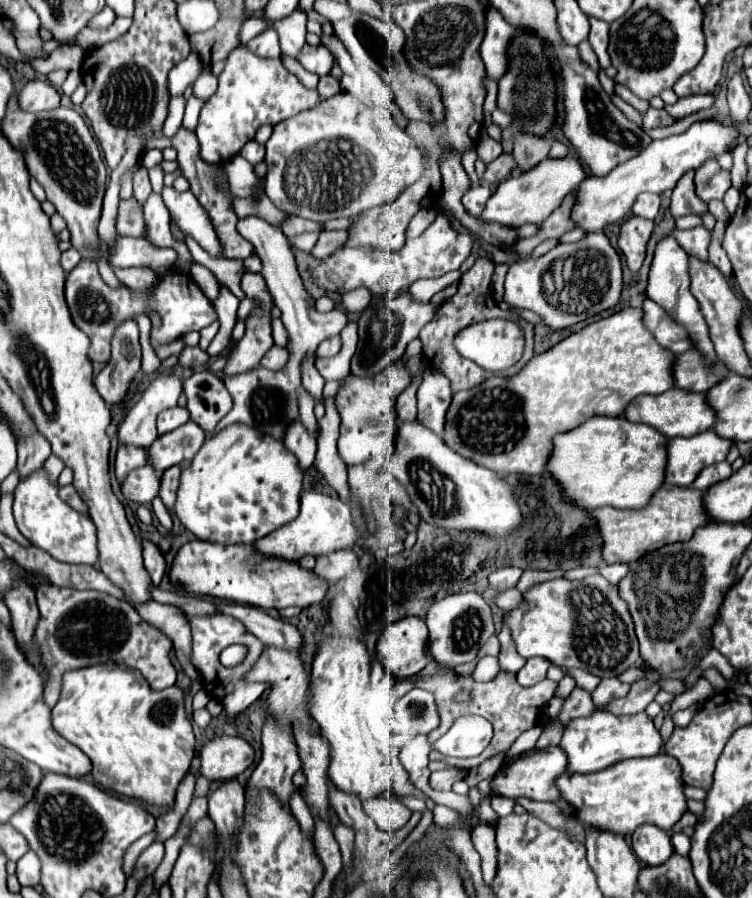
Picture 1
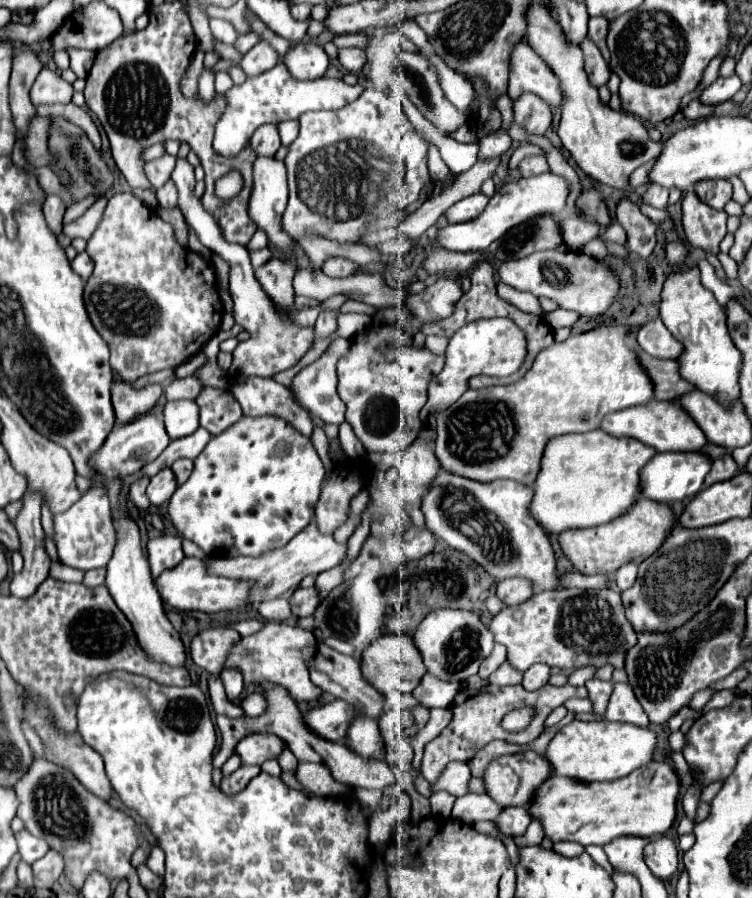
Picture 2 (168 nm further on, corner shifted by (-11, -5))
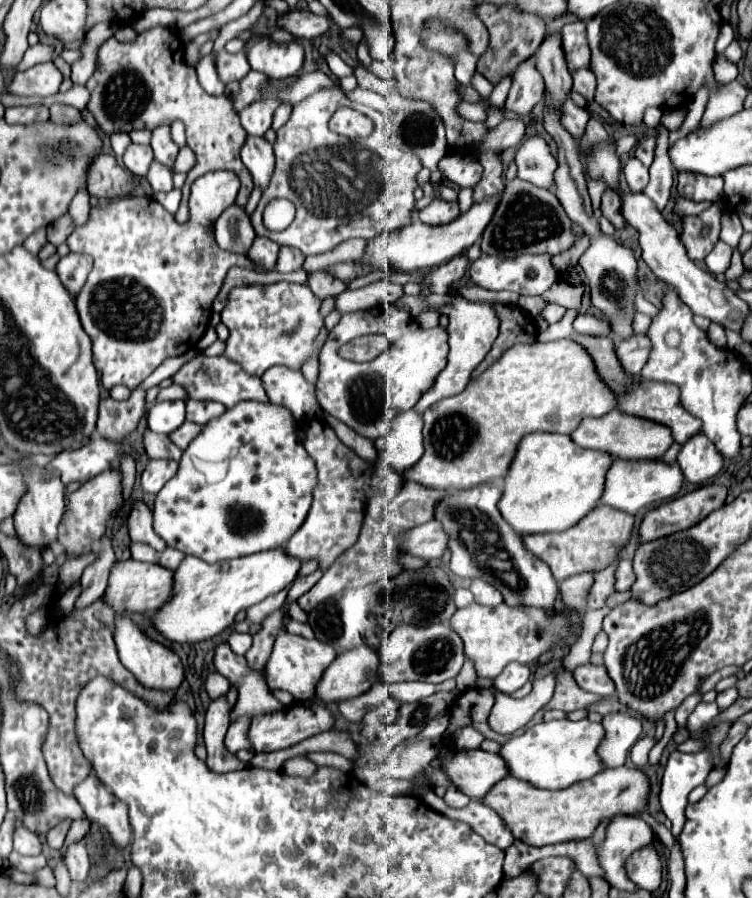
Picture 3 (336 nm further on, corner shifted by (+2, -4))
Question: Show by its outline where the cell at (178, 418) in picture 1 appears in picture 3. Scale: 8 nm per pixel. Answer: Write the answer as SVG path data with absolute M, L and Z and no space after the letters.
M157 401L147 411L147 423L153 433L169 435L185 423L183 401Z

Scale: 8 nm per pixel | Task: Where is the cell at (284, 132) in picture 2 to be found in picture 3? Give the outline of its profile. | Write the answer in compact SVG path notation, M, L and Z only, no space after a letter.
M277 107L275 115L273 115L273 129L279 131L287 123L289 115L291 115L291 107Z

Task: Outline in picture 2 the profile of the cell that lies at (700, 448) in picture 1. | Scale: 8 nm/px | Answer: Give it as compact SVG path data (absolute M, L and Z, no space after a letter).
M662 452L640 470L640 496L656 500L660 504L680 502L696 496L710 470L710 458L698 452Z

